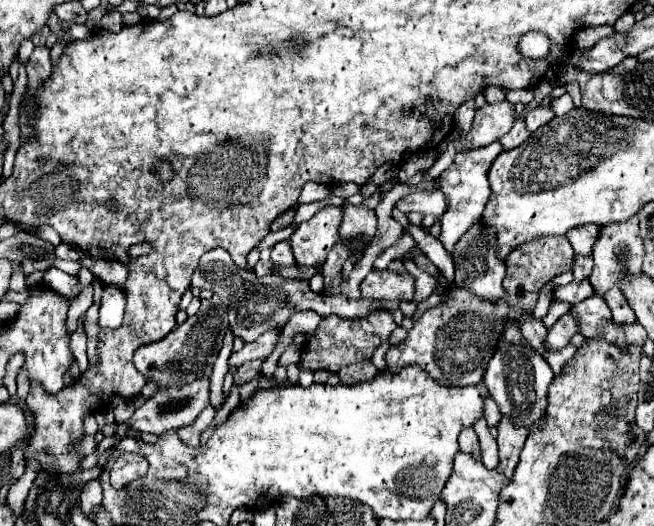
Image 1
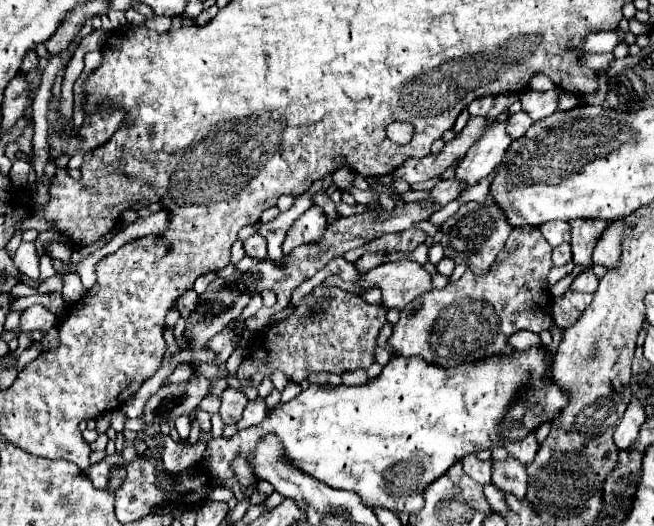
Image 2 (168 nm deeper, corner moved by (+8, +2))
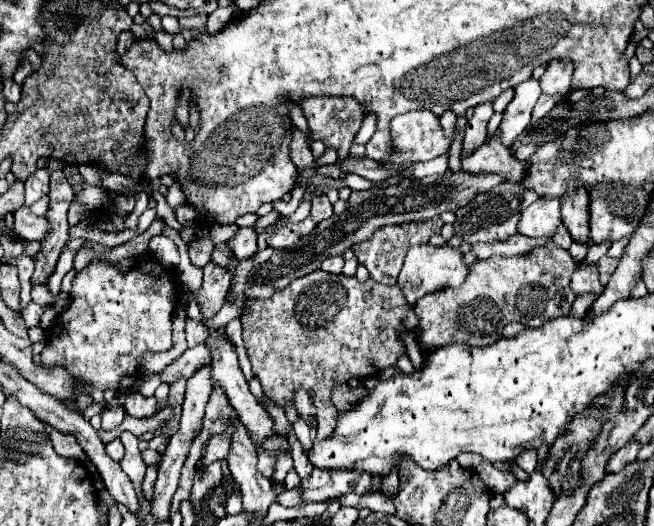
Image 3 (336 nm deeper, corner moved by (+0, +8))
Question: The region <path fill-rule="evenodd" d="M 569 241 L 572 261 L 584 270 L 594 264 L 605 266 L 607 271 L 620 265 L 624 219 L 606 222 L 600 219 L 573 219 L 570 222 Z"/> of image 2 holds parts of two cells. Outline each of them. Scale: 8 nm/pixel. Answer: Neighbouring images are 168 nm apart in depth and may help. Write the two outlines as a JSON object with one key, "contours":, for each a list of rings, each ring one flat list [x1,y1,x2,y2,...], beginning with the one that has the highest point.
{"contours":[[[573,219,570,222,569,241,572,249,572,261,584,270,593,268,592,255,600,235,610,225,600,219]],[[624,219,614,220,607,229,604,229,603,235,600,235,599,242,596,242,595,250,593,250,593,264,605,266,607,271,619,267,623,229]]]}

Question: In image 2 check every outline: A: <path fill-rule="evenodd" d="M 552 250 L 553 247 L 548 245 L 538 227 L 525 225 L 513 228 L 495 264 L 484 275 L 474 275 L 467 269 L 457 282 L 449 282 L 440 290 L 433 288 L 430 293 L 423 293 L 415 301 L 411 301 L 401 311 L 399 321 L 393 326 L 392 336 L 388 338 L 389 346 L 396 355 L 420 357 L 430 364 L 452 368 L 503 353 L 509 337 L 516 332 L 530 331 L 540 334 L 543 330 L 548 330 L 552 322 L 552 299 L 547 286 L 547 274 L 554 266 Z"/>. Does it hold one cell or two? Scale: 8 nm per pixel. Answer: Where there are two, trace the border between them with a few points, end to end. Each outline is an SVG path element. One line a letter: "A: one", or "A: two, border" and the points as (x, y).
A: one

